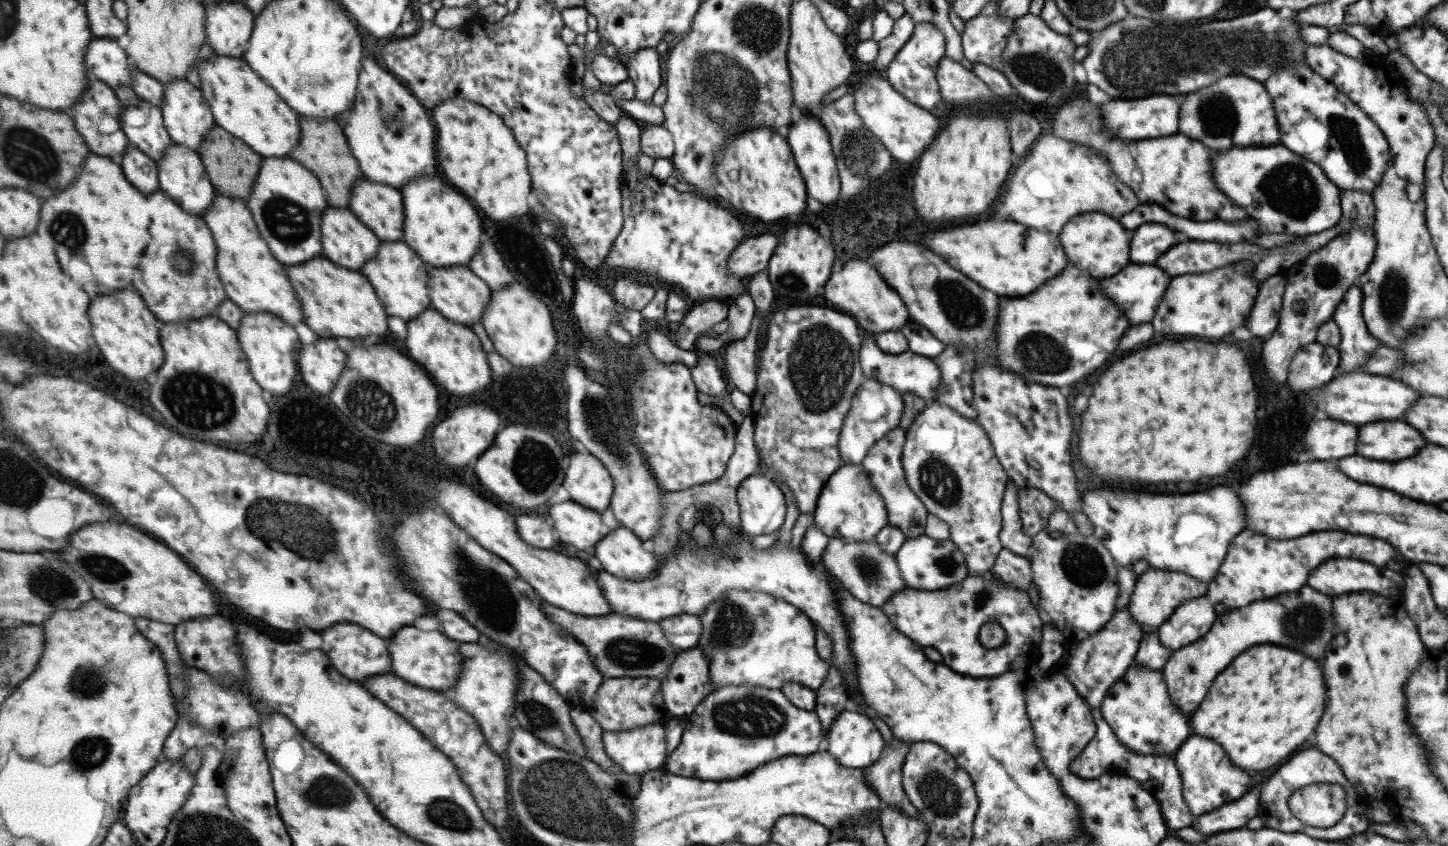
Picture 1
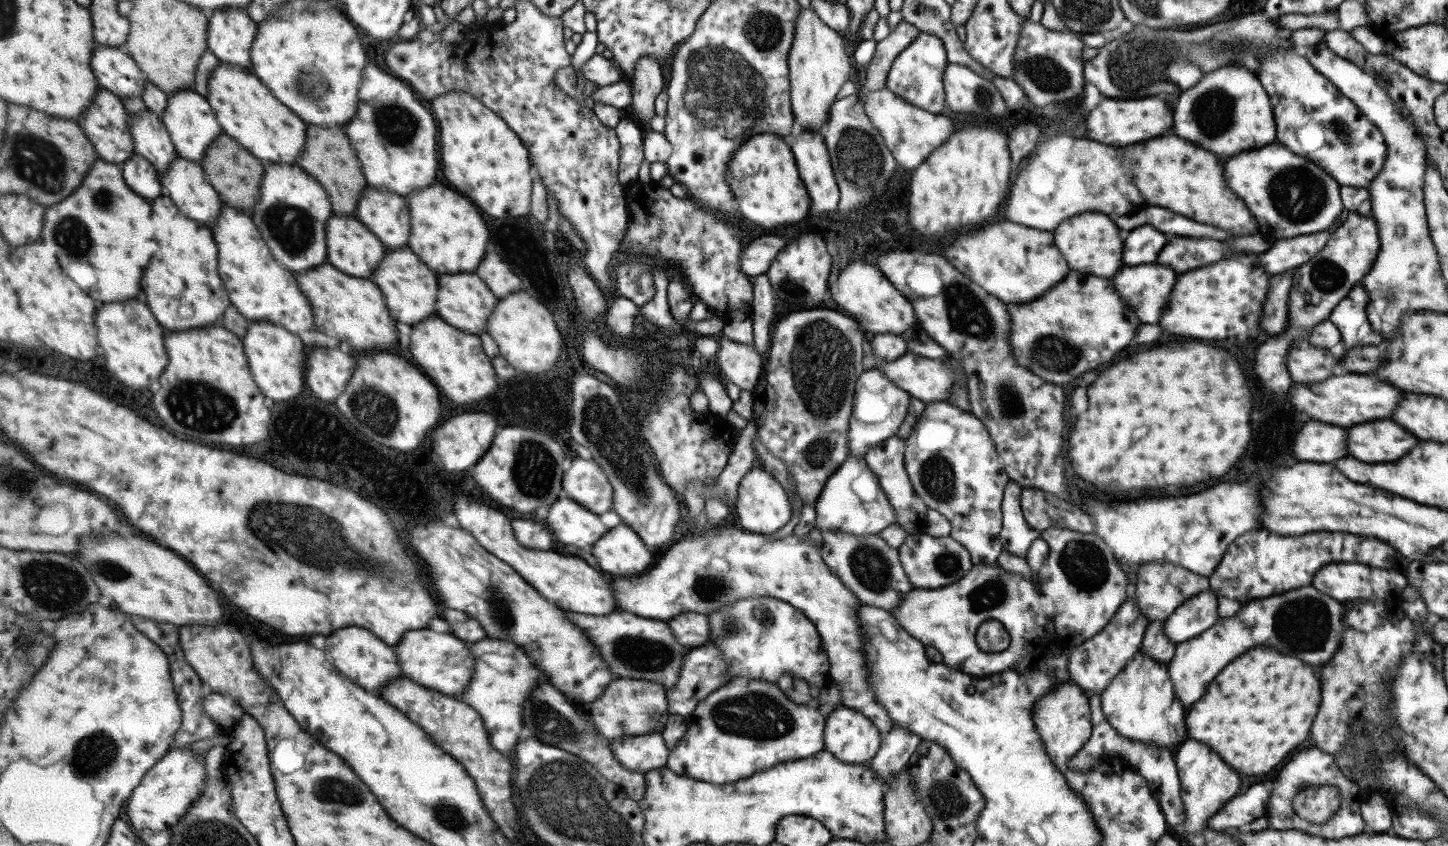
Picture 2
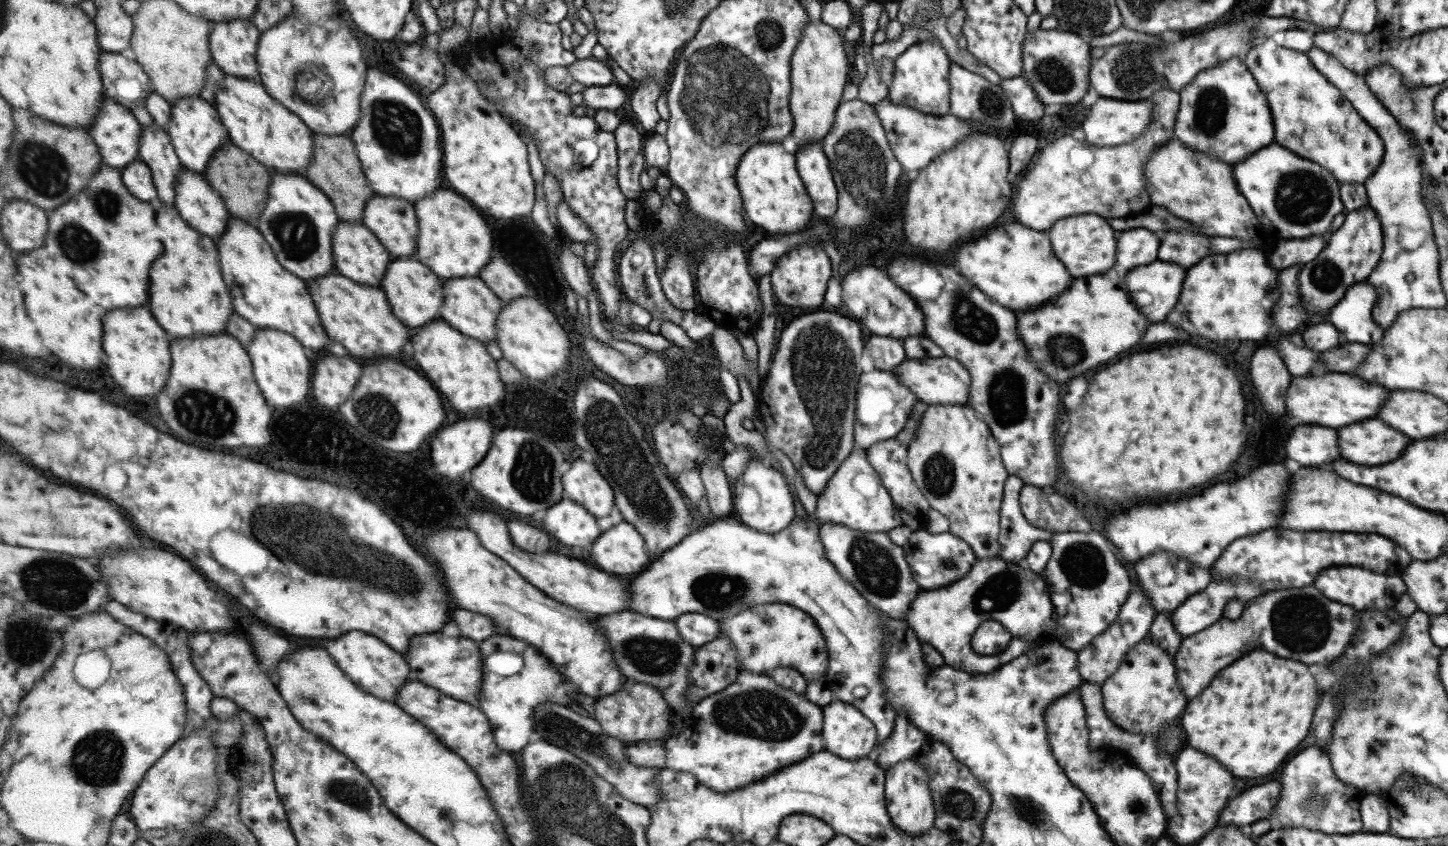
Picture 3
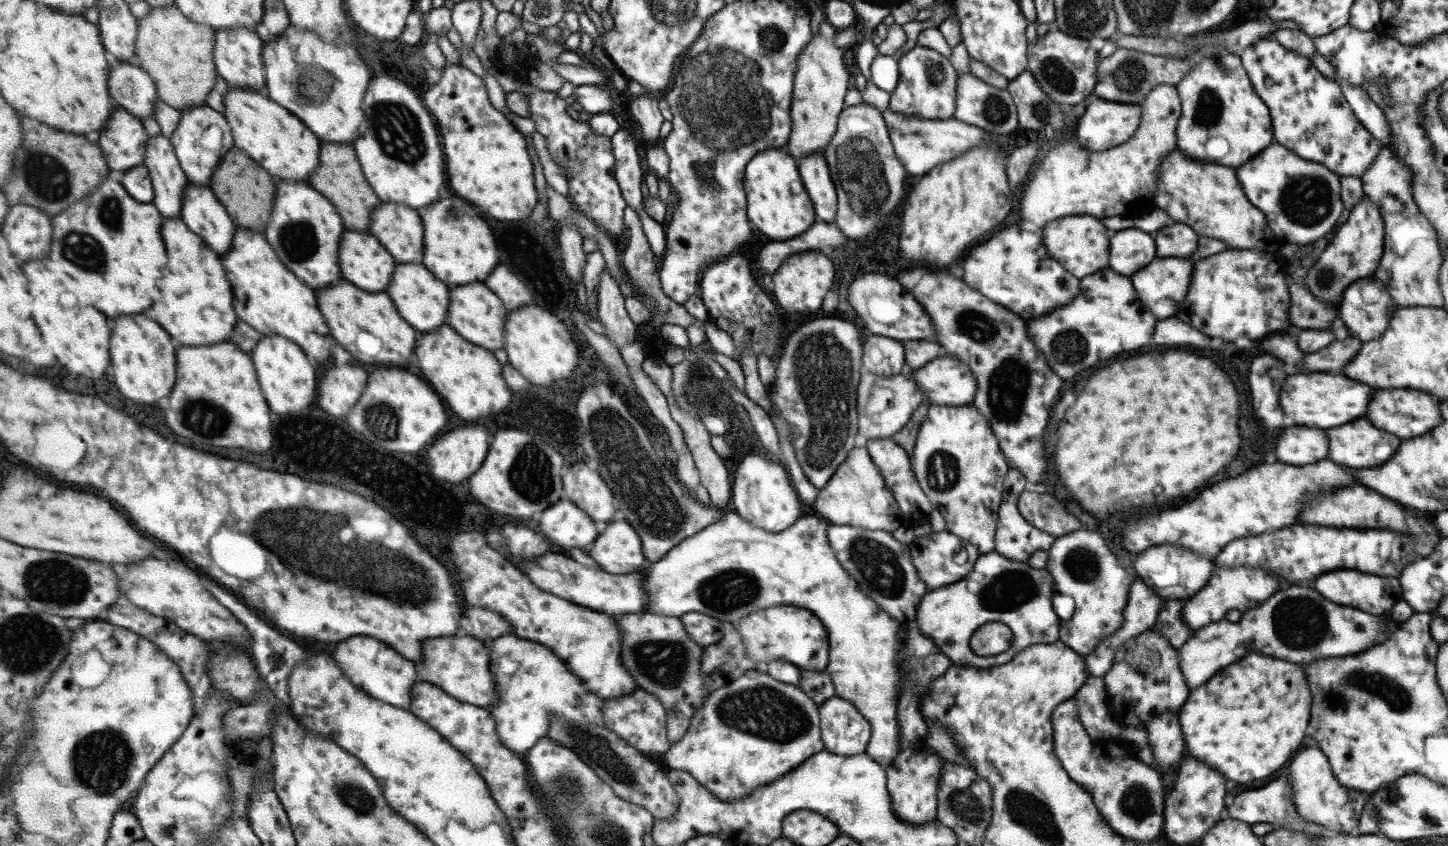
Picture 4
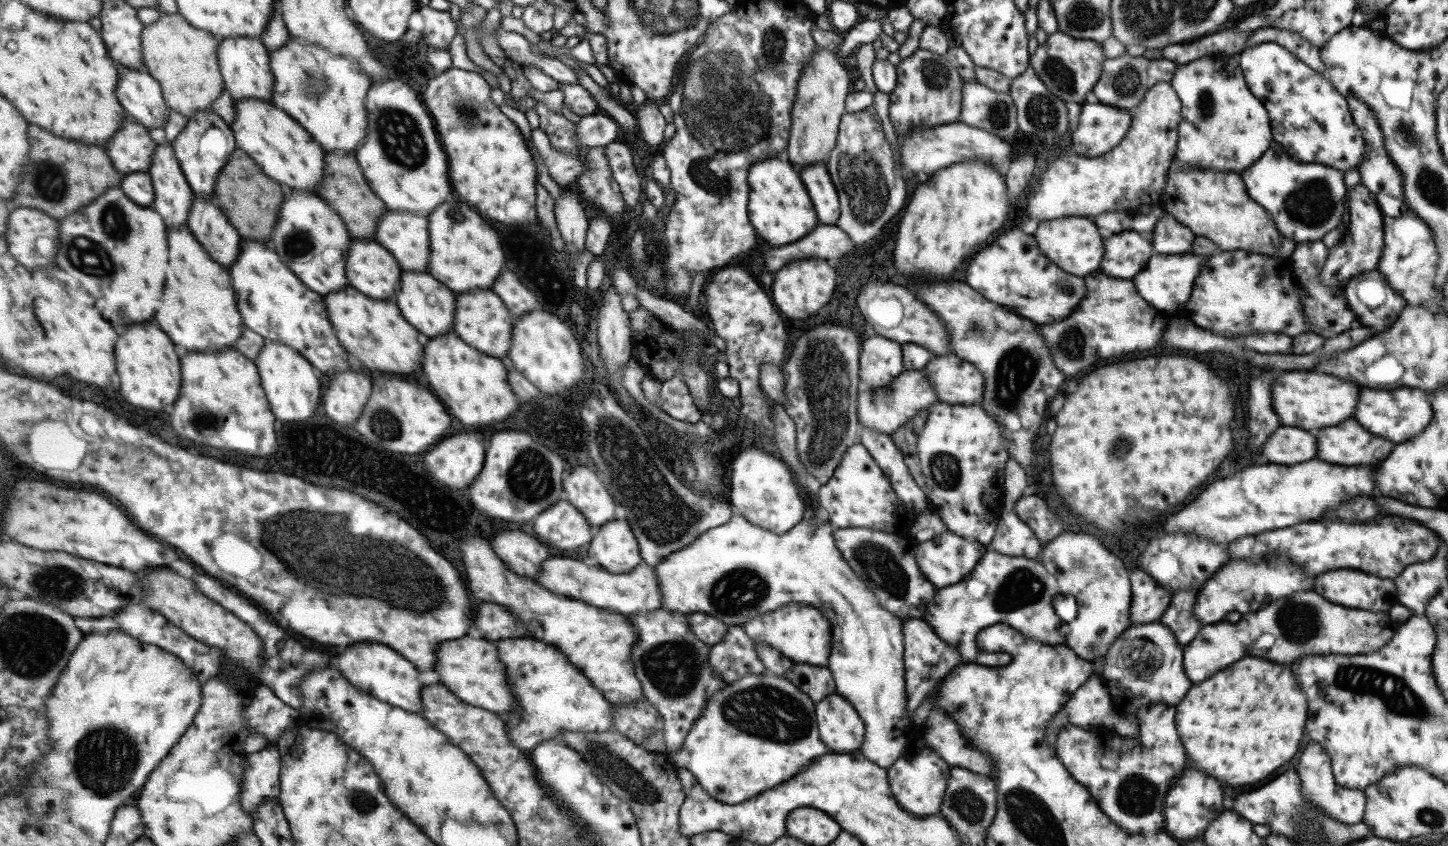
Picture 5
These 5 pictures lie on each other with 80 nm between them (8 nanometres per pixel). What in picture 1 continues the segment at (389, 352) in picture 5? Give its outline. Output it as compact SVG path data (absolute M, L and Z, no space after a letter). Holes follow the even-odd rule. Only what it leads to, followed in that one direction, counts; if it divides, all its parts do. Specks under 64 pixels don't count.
M323 255L304 262L303 265L289 265L287 269L289 278L291 278L292 285L295 287L304 309L304 322L319 336L331 338L343 336L351 340L365 341L371 339L372 336L373 338L379 336L379 340L381 340L381 336L389 334L388 311L384 303L381 302L376 287L363 273L337 266L329 257Z

